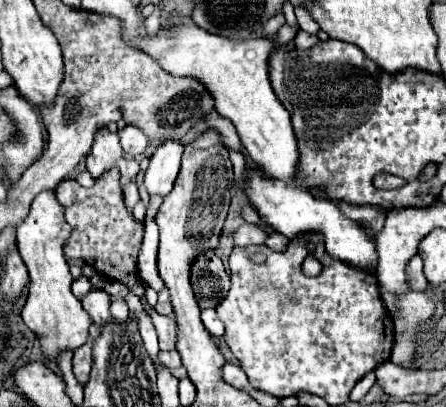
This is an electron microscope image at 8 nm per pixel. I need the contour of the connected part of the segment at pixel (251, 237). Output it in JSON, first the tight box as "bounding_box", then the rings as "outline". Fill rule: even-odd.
{"bounding_box":[234,224,268,246],"outline":[[[244,224],[236,230],[234,234],[234,244],[236,246],[246,246],[246,244],[264,244],[268,238],[268,232],[262,230],[258,224]]]}

